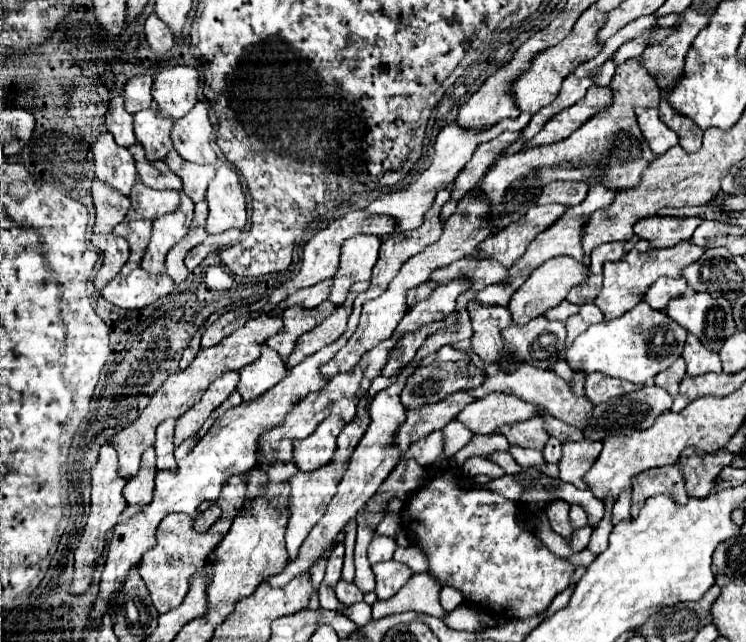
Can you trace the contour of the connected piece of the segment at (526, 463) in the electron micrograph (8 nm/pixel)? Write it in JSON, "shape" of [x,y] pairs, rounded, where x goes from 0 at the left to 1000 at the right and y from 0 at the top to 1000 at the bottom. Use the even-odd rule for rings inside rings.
{"shape":[[[684,696],[684,709],[686,709],[686,712],[692,712],[692,721],[694,721],[694,724],[700,724],[702,731],[729,724],[727,706],[724,706],[724,702],[718,702],[718,699],[697,699],[697,696]]]}

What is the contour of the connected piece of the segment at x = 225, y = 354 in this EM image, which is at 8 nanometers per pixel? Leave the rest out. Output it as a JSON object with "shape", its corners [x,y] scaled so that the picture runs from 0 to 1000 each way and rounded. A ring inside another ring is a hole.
{"shape":[[[349,491],[343,497],[335,497],[335,500],[330,500],[330,506],[324,512],[316,512],[306,525],[300,525],[300,531],[295,531],[292,537],[279,540],[279,544],[268,544],[268,550],[263,553],[263,559],[255,565],[252,575],[228,584],[220,593],[220,600],[206,612],[206,618],[201,621],[198,634],[188,643],[188,650],[177,662],[172,662],[169,668],[164,668],[158,678],[153,678],[147,684],[158,702],[161,740],[164,743],[180,743],[185,737],[188,712],[190,712],[193,699],[206,693],[206,671],[217,656],[239,653],[244,643],[249,643],[255,634],[260,634],[268,625],[268,618],[273,615],[273,609],[279,606],[279,600],[290,587],[295,587],[298,581],[320,576],[327,569],[340,565],[349,556],[349,540],[357,534],[359,525],[370,522],[378,512],[378,506],[381,506],[381,500],[375,494],[362,494],[362,491]]]}

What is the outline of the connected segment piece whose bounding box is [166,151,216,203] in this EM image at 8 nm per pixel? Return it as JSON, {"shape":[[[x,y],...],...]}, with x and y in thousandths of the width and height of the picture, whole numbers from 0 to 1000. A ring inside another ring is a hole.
{"shape":[[[236,235],[225,238],[223,257],[231,263],[231,269],[236,269],[244,279],[244,285],[247,285],[244,298],[260,316],[265,316],[265,313],[273,310],[276,291],[279,291],[279,285],[284,282],[284,276],[290,269],[290,260],[287,257],[263,257],[263,254],[247,251]]]}

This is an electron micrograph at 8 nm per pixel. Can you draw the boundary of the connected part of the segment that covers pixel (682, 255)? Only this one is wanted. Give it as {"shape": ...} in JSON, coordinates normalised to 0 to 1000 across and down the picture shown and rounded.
{"shape":[[[855,375],[853,385],[847,388],[847,394],[842,394],[842,400],[836,400],[836,407],[826,407],[826,410],[810,410],[810,444],[802,456],[802,463],[796,466],[796,475],[810,488],[810,497],[826,497],[834,488],[839,488],[842,481],[853,478],[853,472],[858,472],[863,466],[863,456],[869,453],[869,447],[882,435],[882,431],[901,431],[909,435],[914,431],[914,419],[922,416],[925,410],[936,407],[941,400],[944,388],[933,388],[933,382],[928,382],[925,375],[914,375],[912,382],[903,382],[901,388],[874,388],[869,382],[869,375]]]}

